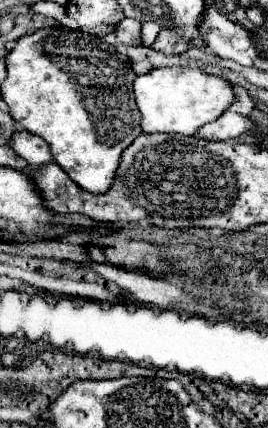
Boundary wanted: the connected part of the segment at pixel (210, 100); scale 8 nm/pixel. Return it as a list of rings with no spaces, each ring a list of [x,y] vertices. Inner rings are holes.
[[[152,68],[134,80],[134,98],[142,114],[142,130],[148,134],[184,134],[194,136],[196,130],[216,120],[232,102],[234,92],[224,76],[214,76],[198,68]]]

